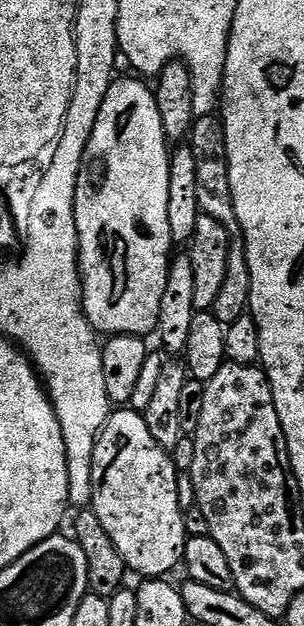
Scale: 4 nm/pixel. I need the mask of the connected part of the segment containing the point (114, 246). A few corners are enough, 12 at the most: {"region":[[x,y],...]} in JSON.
{"region":[[114,80],[73,196],[81,306],[156,330],[175,249],[156,92]]}

